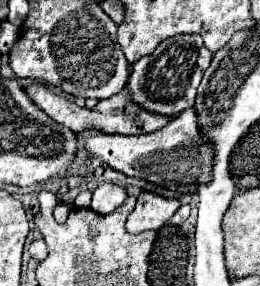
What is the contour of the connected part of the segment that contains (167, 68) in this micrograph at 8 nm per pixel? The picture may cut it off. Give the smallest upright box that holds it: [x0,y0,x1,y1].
[126,34,212,116]

